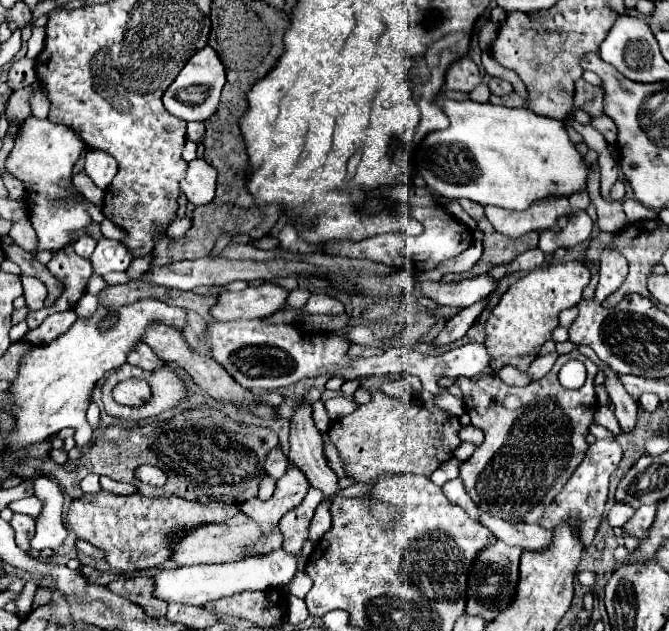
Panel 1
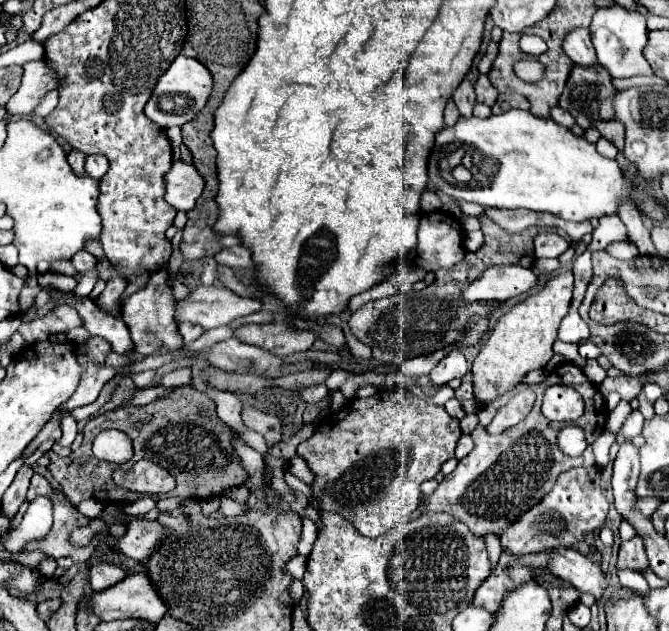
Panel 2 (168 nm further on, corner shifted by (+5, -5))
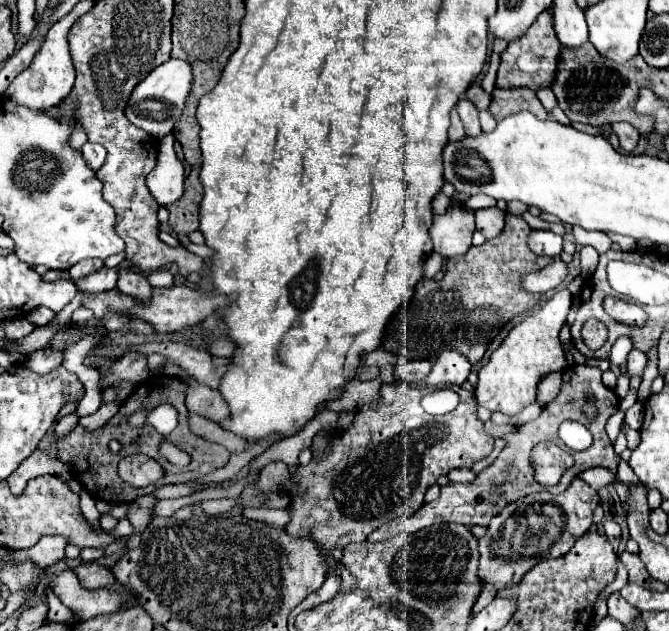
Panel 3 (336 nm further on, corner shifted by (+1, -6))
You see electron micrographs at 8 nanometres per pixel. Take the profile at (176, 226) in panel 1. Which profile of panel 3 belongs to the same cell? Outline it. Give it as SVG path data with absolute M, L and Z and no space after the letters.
M120 268L118 274L120 274L120 278L118 278L116 286L122 294L128 294L130 298L136 298L138 302L148 302L154 288L150 286L146 276L142 276L140 272L124 270L124 268Z

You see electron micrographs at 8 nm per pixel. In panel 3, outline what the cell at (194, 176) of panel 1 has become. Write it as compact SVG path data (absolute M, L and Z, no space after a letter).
M172 133L159 140L158 166L156 170L152 170L152 174L148 174L148 190L160 206L170 206L186 192L184 162L178 160L174 143Z

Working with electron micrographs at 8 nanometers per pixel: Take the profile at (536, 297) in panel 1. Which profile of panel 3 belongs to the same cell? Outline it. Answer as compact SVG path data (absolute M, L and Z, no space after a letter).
M562 288L550 300L546 300L536 310L536 314L526 316L520 324L516 324L508 332L502 344L492 352L488 364L484 364L478 372L478 384L474 388L474 394L480 406L492 412L498 410L508 416L514 416L524 406L536 400L536 384L542 376L550 372L562 372L568 366L558 334L566 324L570 306L572 306L572 294L568 288Z

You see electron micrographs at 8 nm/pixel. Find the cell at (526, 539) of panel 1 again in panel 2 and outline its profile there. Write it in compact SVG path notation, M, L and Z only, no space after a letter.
M566 547L552 549L548 569L566 583L572 583L580 593L594 595L594 599L602 599L608 587L600 563L592 563L588 557Z

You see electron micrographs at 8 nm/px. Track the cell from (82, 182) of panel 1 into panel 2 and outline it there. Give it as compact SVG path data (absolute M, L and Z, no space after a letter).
M72 149L72 151L68 153L68 163L70 163L70 167L72 167L72 171L74 171L76 175L84 175L84 159L86 159L86 155L84 155L82 151Z

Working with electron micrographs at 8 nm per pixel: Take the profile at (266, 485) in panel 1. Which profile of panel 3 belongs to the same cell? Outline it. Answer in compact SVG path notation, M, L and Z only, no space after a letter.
M186 380L186 382L188 382L186 408L190 414L198 414L214 422L224 422L230 418L228 404L224 404L222 394L218 390L212 390L204 384L196 384L192 380Z

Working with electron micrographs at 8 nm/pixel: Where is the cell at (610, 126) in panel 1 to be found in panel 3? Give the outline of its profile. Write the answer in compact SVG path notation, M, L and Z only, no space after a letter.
M614 122L612 124L612 132L618 136L620 146L622 146L624 152L632 152L634 146L638 144L640 132L632 124L628 124L628 122Z

